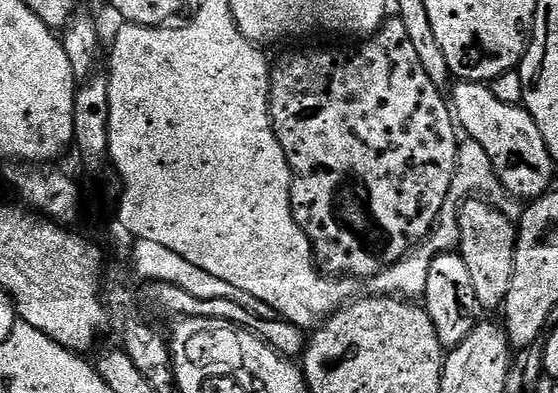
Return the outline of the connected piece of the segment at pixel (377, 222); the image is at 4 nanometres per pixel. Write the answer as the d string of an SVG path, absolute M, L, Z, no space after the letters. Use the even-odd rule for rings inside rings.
M398 17L384 19L379 30L360 43L363 43L360 47L351 47L348 51L295 51L285 56L279 64L274 64L271 67L271 127L289 161L293 217L311 240L311 252L315 255L319 270L328 277L350 277L356 281L366 281L401 261L401 257L405 257L416 243L423 242L431 228L438 224L439 214L453 181L461 139L455 136L457 120L452 108L444 92L429 79L421 66L416 47L408 36L403 20Z

